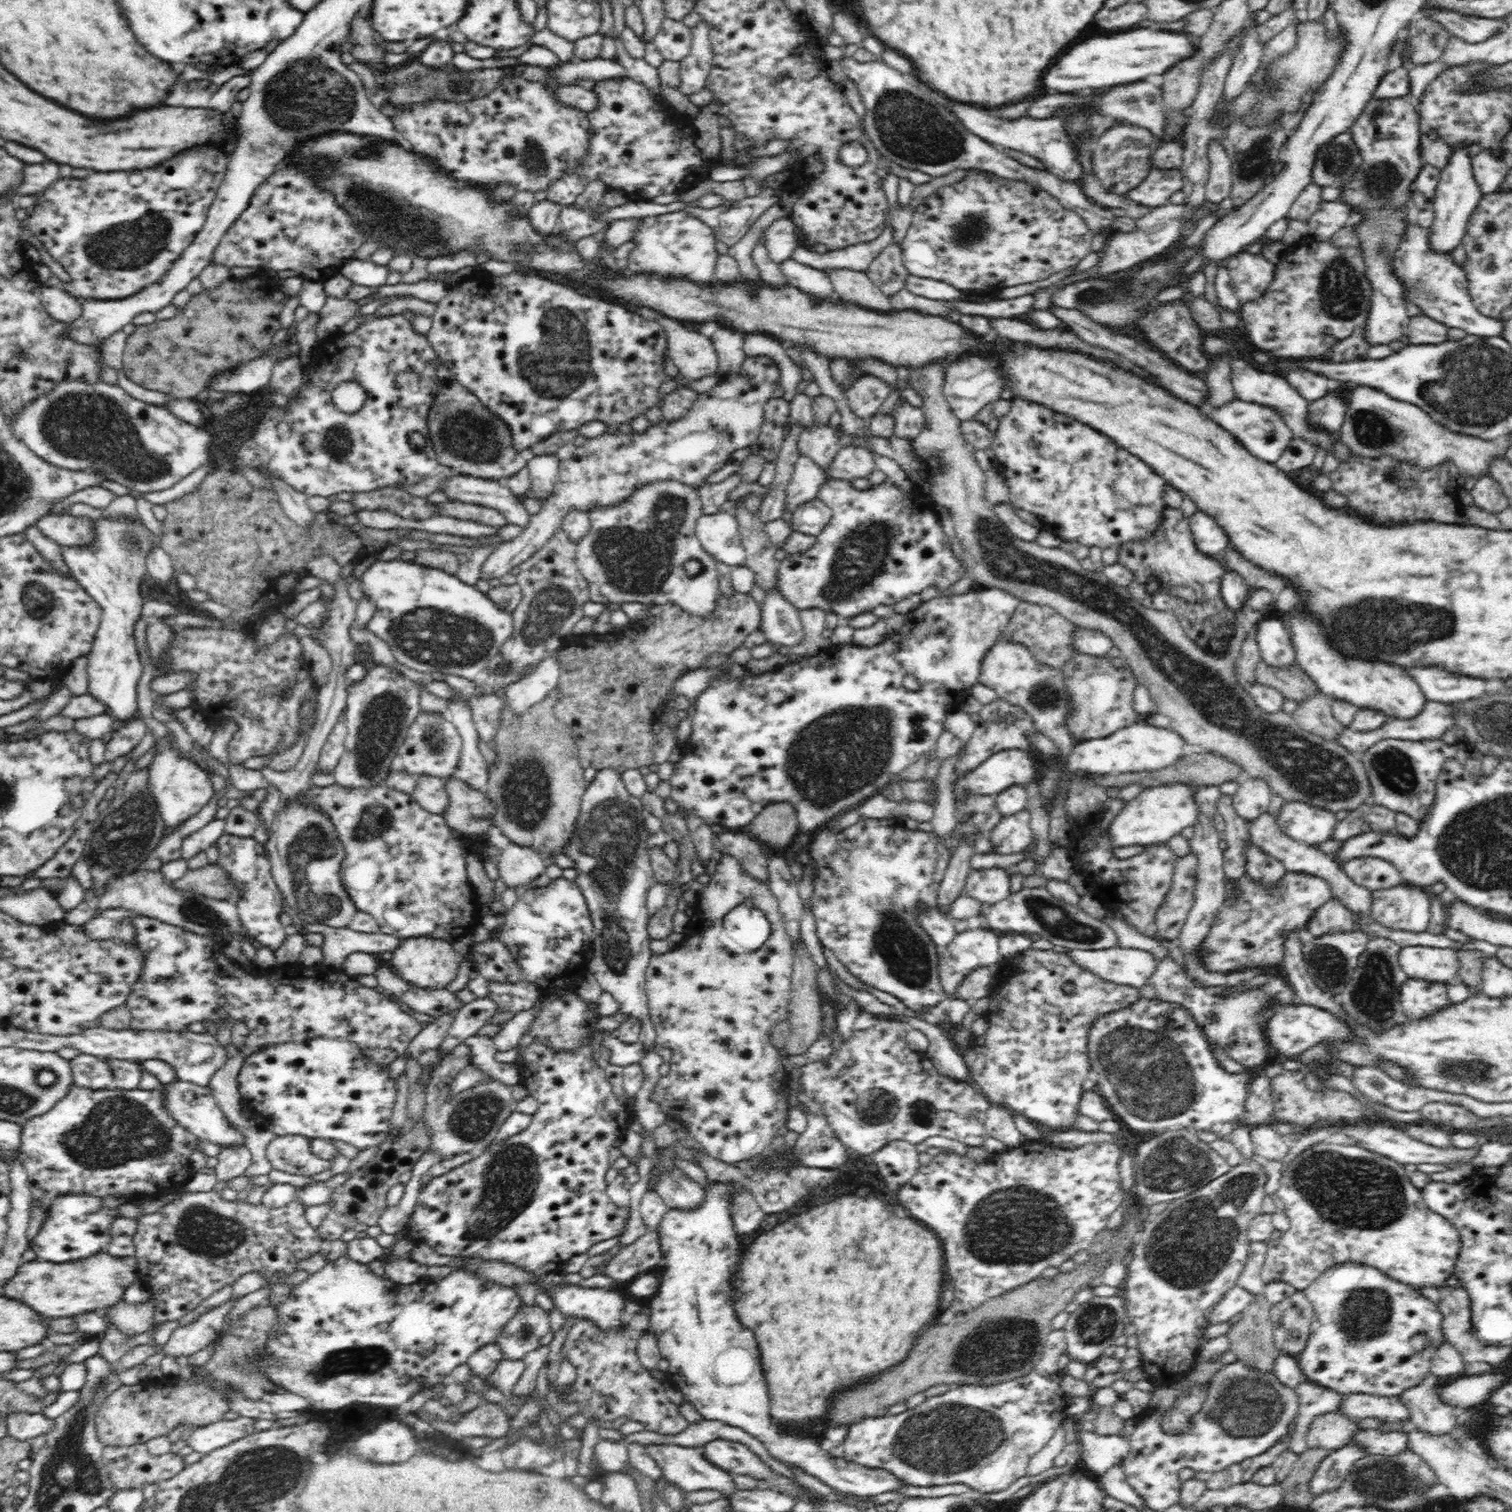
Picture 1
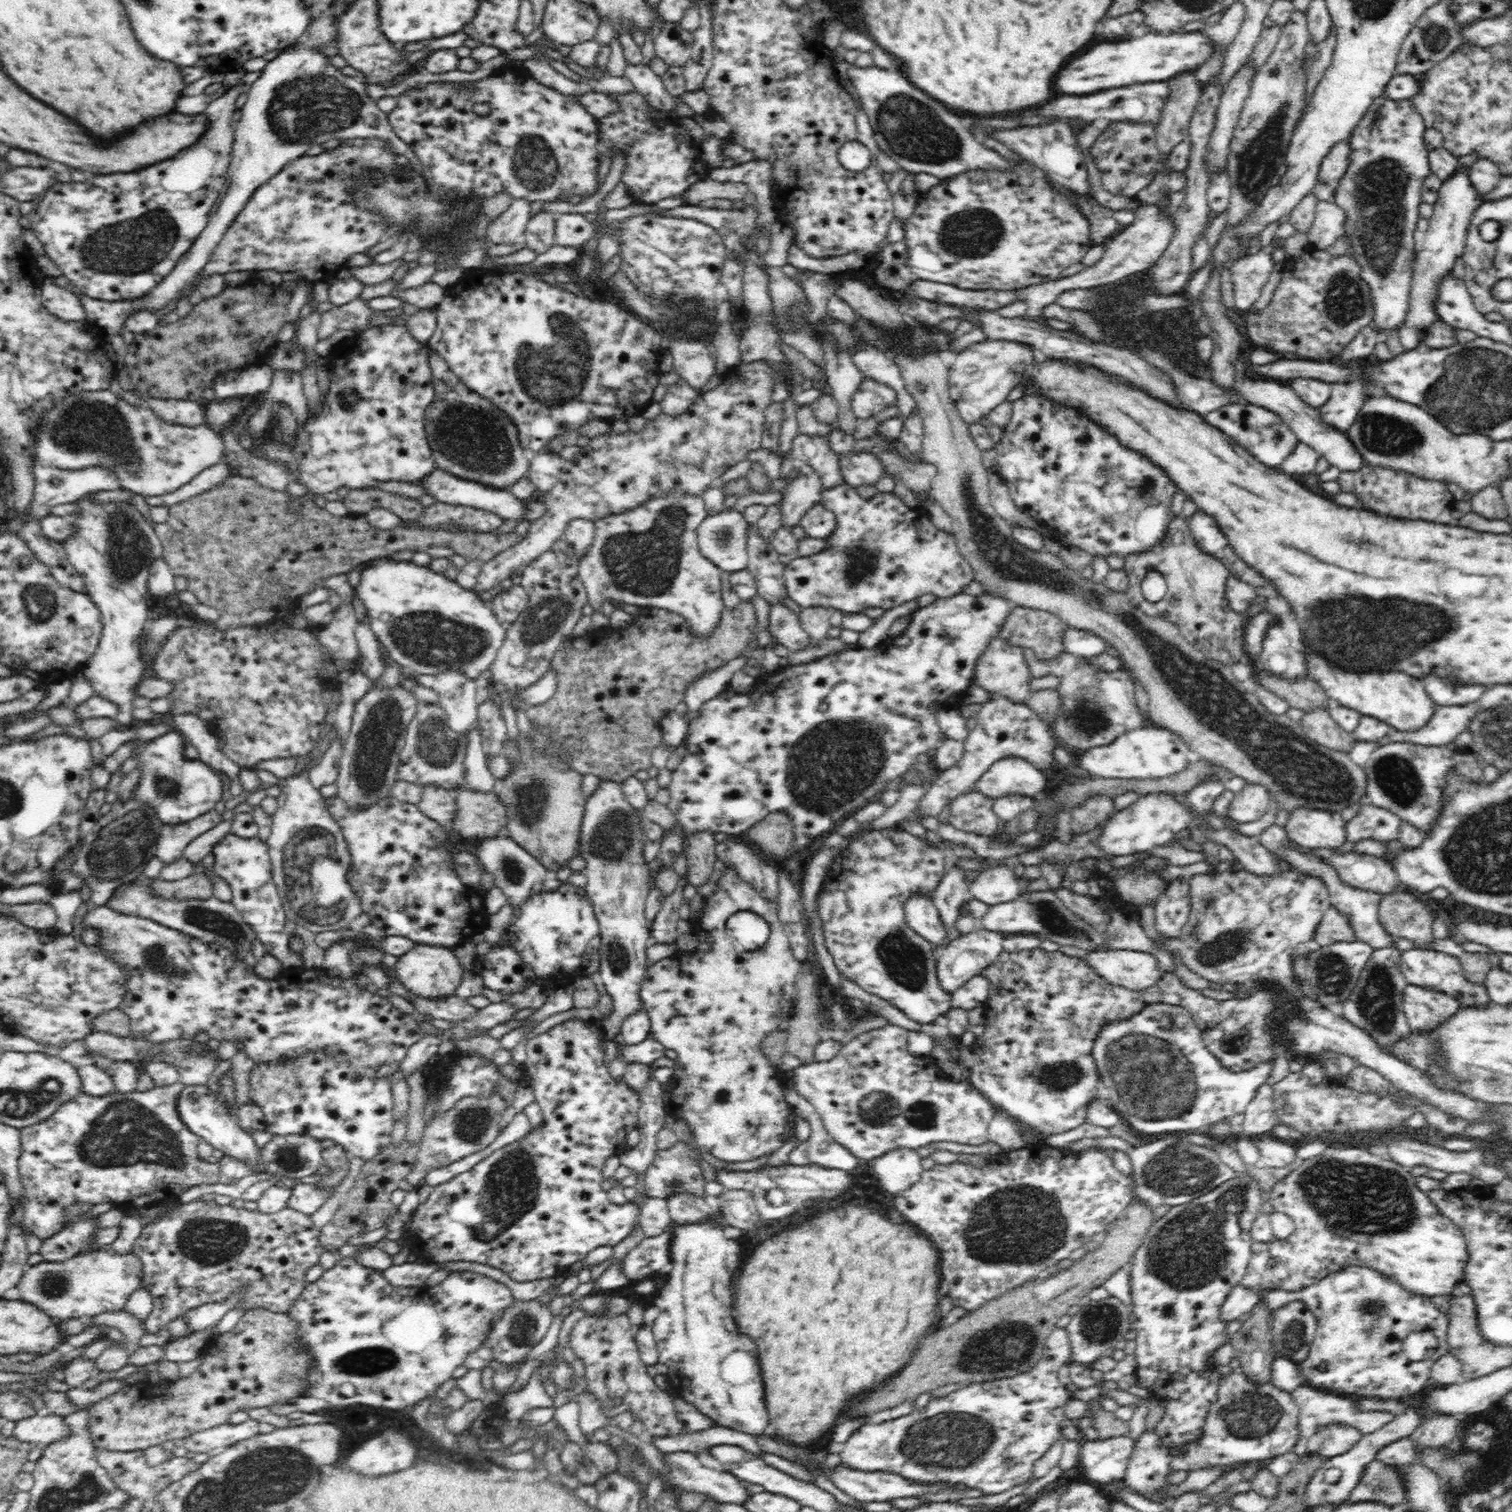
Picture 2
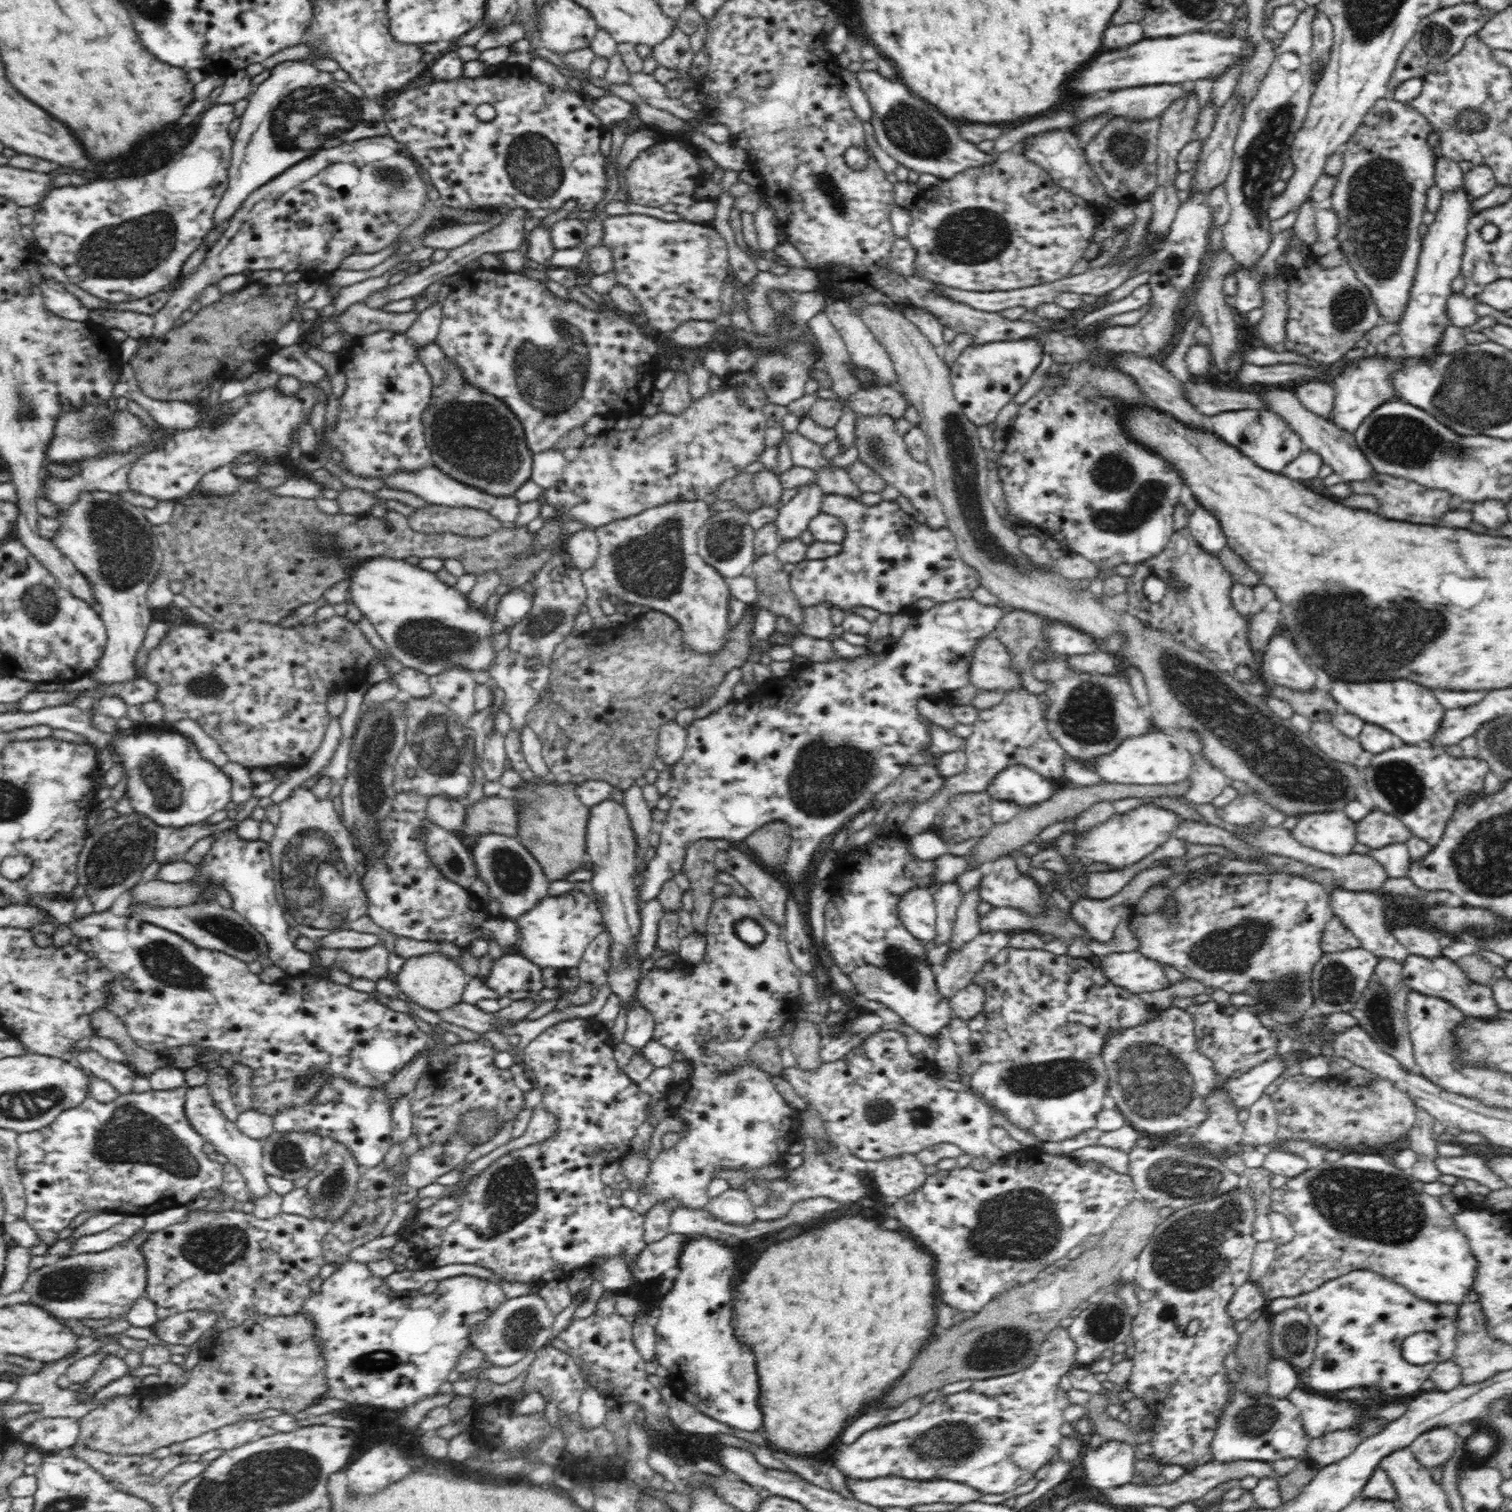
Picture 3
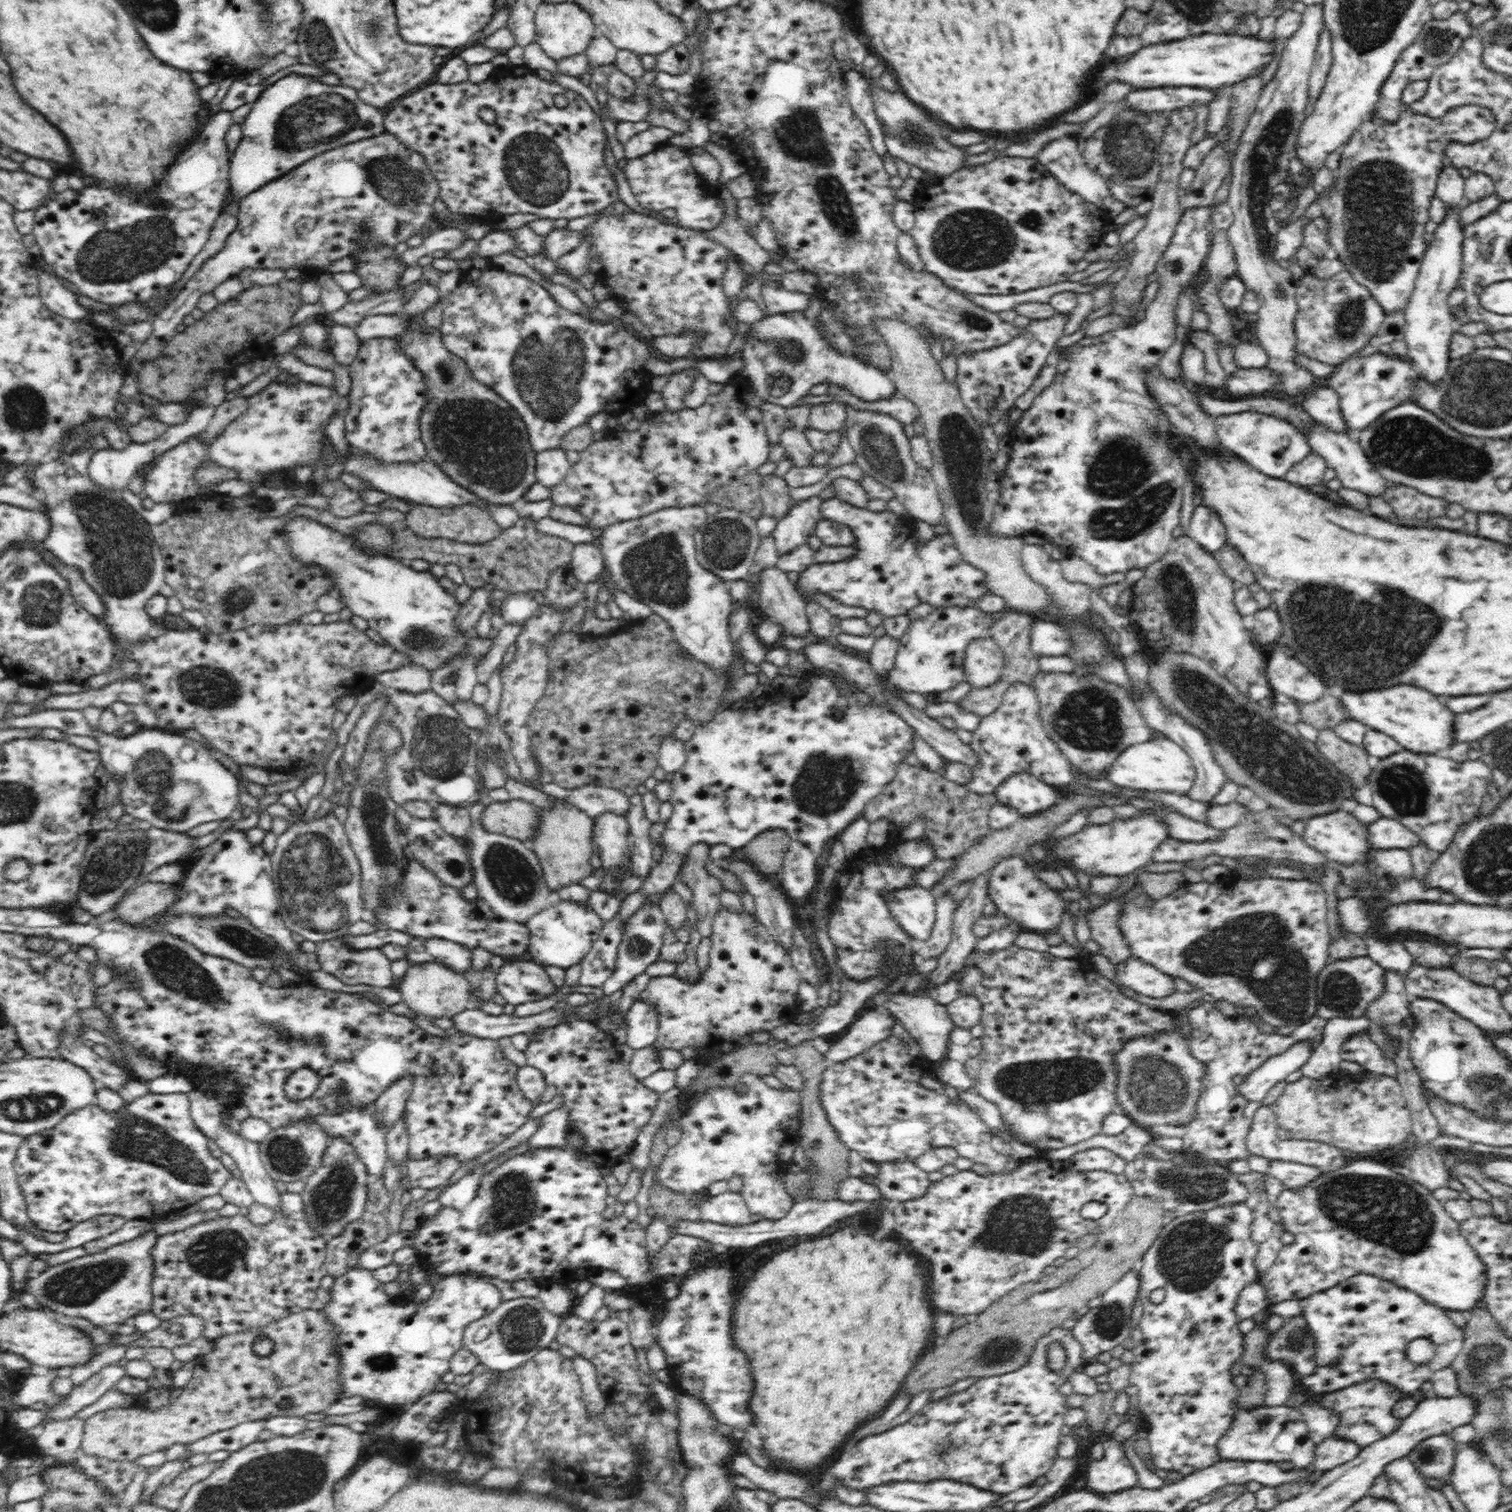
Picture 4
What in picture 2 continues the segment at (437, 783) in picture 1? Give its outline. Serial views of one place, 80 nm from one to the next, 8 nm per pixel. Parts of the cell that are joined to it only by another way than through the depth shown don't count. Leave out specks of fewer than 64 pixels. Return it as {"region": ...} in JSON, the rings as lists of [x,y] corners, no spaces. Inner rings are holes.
{"region":[[[428,784],[422,787],[424,792],[420,796],[420,802],[417,807],[428,818],[435,820],[444,827],[449,827],[449,823],[456,816],[456,798],[448,789],[437,786],[437,784]]]}

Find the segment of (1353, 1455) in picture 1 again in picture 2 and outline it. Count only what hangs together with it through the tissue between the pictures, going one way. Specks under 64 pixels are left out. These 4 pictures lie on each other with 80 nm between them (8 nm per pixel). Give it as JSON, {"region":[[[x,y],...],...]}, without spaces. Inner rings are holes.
{"region":[[[1408,1406],[1406,1412],[1400,1414],[1400,1416],[1395,1416],[1395,1418],[1388,1422],[1382,1428],[1376,1430],[1375,1432],[1364,1434],[1364,1436],[1356,1443],[1348,1452],[1344,1454],[1338,1454],[1338,1456],[1332,1456],[1324,1461],[1324,1464],[1318,1468],[1318,1470],[1313,1474],[1313,1477],[1309,1480],[1306,1487],[1306,1494],[1304,1494],[1304,1506],[1306,1509],[1316,1508],[1316,1506],[1322,1505],[1342,1505],[1356,1488],[1356,1484],[1360,1482],[1362,1478],[1362,1472],[1366,1470],[1366,1466],[1376,1459],[1376,1452],[1382,1446],[1388,1446],[1396,1440],[1402,1440],[1402,1438],[1410,1437],[1423,1422],[1425,1416],[1419,1414],[1414,1407]]]}

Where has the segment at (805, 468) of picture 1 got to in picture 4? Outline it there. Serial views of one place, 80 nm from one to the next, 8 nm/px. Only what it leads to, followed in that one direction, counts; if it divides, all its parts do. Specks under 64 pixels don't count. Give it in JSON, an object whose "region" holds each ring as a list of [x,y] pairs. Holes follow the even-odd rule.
{"region":[[[818,496],[801,500],[778,520],[773,531],[778,556],[792,553],[796,548],[807,545],[810,536],[815,534],[816,524],[822,520],[821,502]]]}

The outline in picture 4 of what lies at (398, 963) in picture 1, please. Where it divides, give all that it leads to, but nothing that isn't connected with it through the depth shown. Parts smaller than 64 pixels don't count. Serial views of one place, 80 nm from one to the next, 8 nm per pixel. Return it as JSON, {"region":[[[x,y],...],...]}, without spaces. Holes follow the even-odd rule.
{"region":[[[411,964],[398,985],[402,1001],[420,1018],[446,1018],[465,1012],[470,1000],[470,982],[462,972],[454,972],[443,964]]]}

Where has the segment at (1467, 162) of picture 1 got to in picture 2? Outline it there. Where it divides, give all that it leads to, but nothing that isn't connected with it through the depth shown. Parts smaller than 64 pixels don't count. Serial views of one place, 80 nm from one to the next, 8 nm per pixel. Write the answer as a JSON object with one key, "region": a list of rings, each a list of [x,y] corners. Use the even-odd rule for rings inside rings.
{"region":[[[1458,164],[1456,172],[1442,182],[1438,190],[1438,201],[1433,205],[1433,214],[1425,233],[1418,236],[1419,243],[1413,262],[1413,276],[1410,289],[1409,311],[1403,325],[1398,330],[1399,341],[1405,350],[1419,348],[1420,340],[1428,326],[1440,321],[1436,313],[1438,286],[1446,274],[1453,272],[1456,258],[1462,256],[1466,244],[1468,228],[1474,211],[1483,204],[1483,196],[1478,195],[1467,175],[1468,168]]]}

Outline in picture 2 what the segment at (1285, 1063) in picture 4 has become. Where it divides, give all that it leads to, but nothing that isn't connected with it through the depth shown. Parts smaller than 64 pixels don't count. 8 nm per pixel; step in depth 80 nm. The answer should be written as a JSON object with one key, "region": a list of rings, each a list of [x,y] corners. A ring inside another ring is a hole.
{"region":[[[1164,1002],[1145,1005],[1138,1015],[1128,1021],[1109,1023],[1100,1029],[1092,1048],[1099,1078],[1111,1095],[1111,1108],[1124,1120],[1124,1126],[1132,1126],[1134,1130],[1146,1134],[1207,1130],[1222,1120],[1244,1113],[1256,1096],[1256,1090],[1268,1080],[1274,1068],[1274,1060],[1257,1064],[1247,1071],[1230,1072],[1204,1046],[1202,1033],[1186,1008]]]}

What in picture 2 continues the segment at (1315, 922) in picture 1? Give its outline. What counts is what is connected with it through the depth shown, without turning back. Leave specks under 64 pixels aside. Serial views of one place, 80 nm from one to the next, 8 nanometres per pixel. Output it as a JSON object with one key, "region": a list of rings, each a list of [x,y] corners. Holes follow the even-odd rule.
{"region":[[[1332,906],[1326,910],[1321,924],[1316,928],[1314,939],[1320,947],[1326,947],[1338,942],[1352,943],[1357,940],[1354,929],[1348,923],[1346,915],[1342,915],[1342,912]]]}

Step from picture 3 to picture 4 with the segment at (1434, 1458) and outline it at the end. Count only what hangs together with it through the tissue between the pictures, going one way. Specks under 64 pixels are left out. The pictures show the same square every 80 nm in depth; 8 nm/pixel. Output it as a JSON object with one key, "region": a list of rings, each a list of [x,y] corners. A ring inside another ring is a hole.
{"region":[[[1442,1434],[1422,1440],[1420,1444],[1416,1444],[1416,1448],[1412,1449],[1409,1458],[1414,1463],[1415,1469],[1419,1474],[1425,1476],[1426,1479],[1437,1478],[1444,1484],[1450,1480],[1450,1473],[1453,1472],[1453,1464],[1455,1461],[1455,1450],[1459,1445],[1448,1435]]]}

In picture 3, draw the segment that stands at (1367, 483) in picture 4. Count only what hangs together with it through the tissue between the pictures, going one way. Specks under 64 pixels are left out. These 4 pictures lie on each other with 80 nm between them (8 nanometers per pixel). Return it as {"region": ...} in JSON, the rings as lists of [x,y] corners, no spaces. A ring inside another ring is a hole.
{"region":[[[1279,386],[1260,392],[1259,396],[1267,403],[1270,411],[1278,414],[1300,436],[1303,446],[1318,454],[1323,464],[1332,467],[1334,473],[1342,476],[1345,483],[1368,481],[1375,476],[1375,469],[1368,463],[1366,456],[1358,447],[1354,434],[1306,410],[1294,392]]]}

